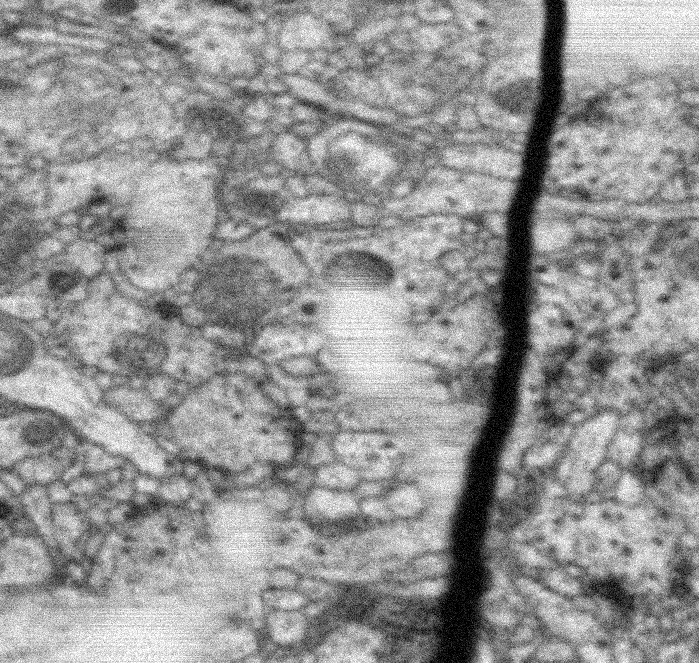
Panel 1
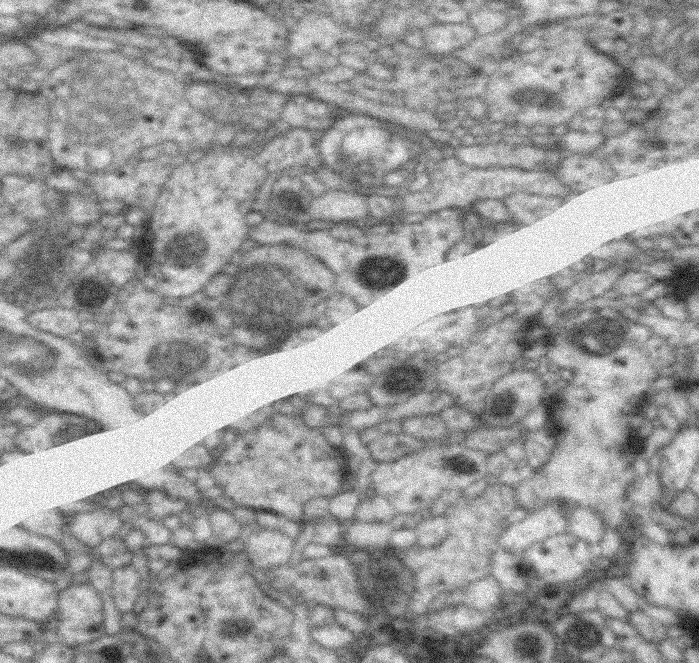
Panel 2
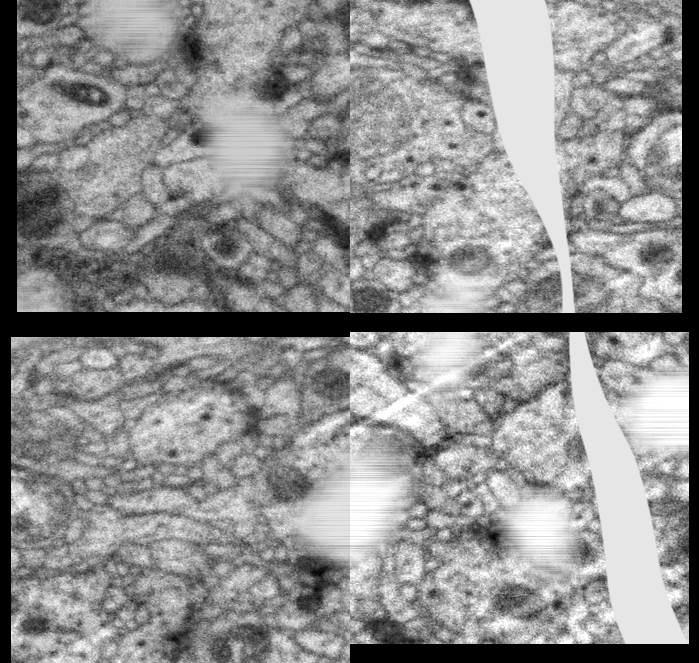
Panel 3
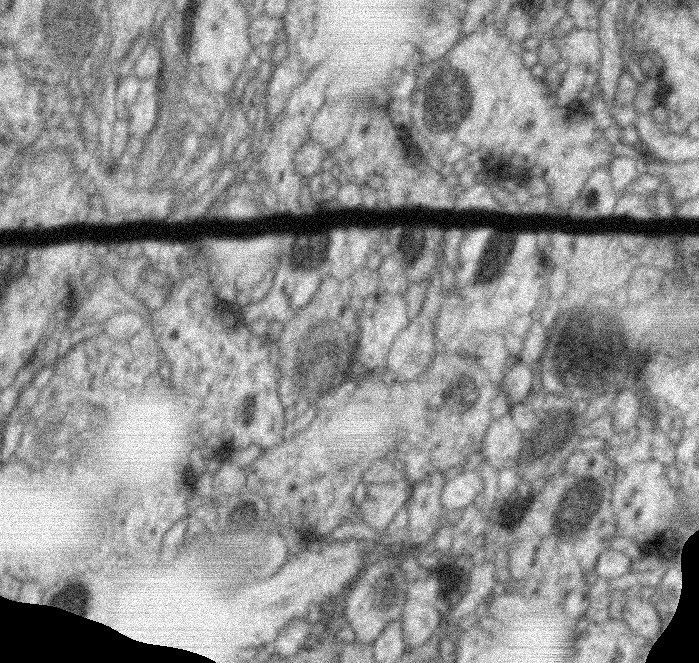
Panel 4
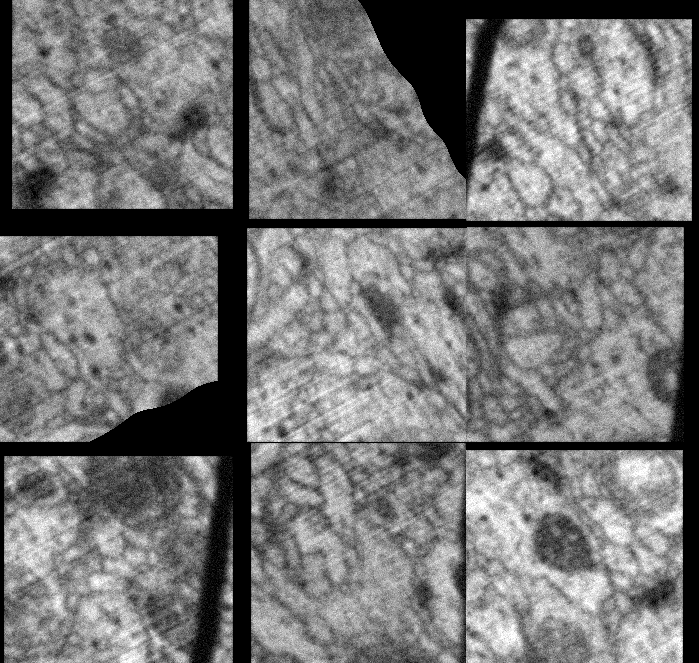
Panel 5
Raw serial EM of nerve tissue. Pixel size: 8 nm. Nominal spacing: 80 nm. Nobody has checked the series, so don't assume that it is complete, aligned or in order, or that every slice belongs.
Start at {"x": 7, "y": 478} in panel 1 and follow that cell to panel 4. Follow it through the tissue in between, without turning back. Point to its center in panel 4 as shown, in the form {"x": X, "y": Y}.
{"x": 387, "y": 648}

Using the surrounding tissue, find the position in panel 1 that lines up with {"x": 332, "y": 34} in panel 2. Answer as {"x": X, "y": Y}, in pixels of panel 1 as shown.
{"x": 318, "y": 35}

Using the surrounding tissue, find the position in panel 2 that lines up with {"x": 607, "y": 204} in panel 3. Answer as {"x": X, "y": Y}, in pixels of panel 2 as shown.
{"x": 298, "y": 198}

